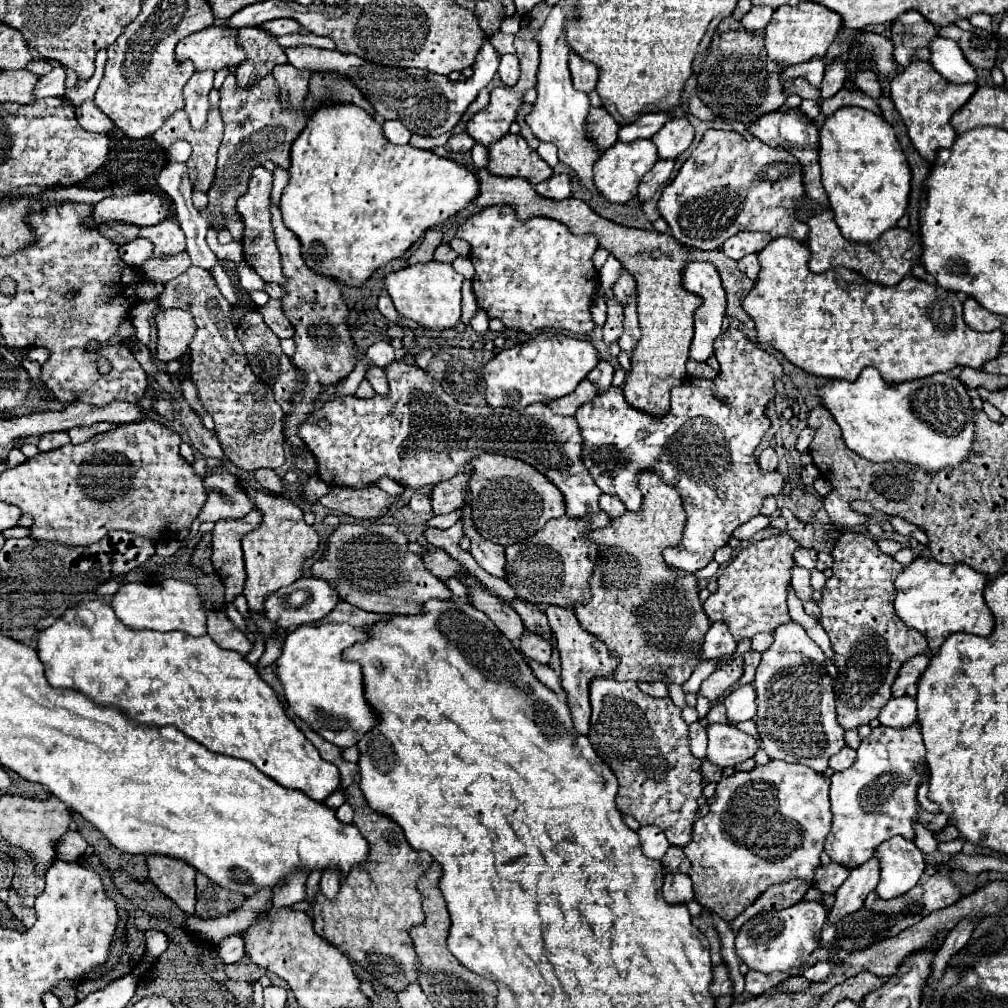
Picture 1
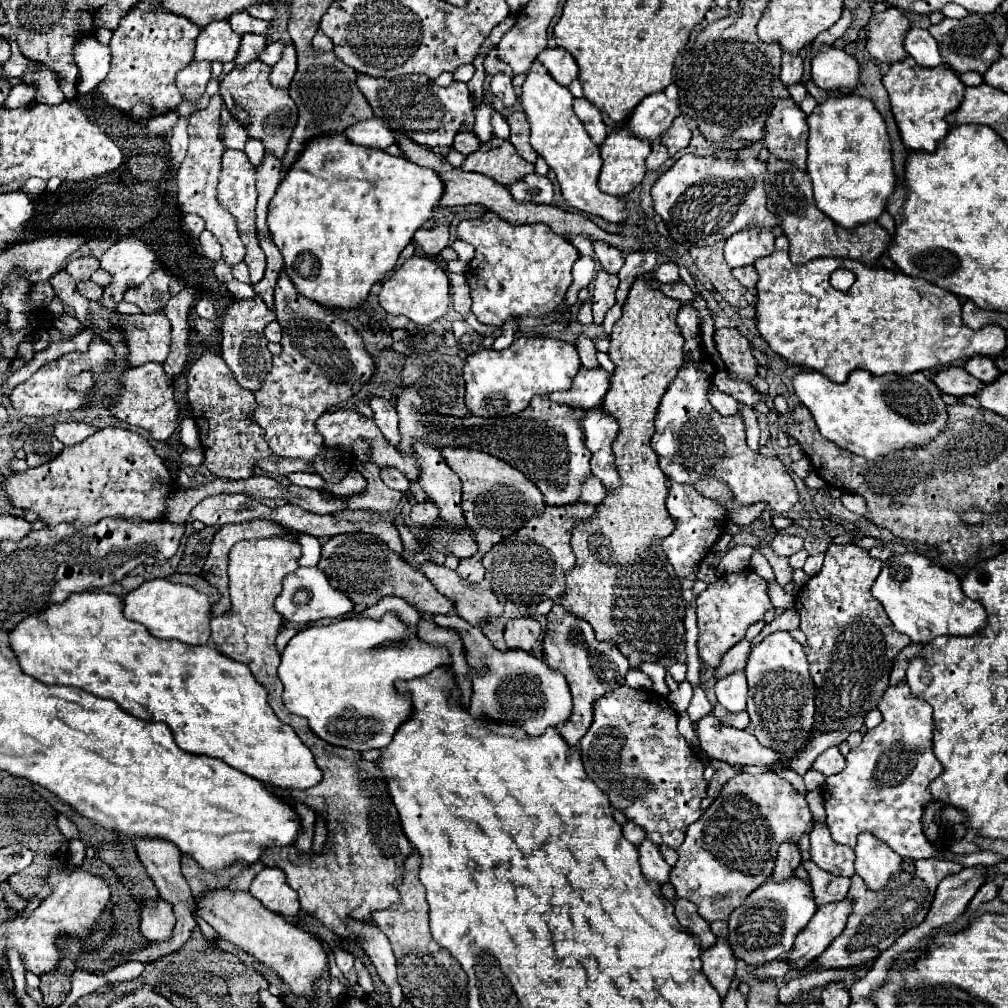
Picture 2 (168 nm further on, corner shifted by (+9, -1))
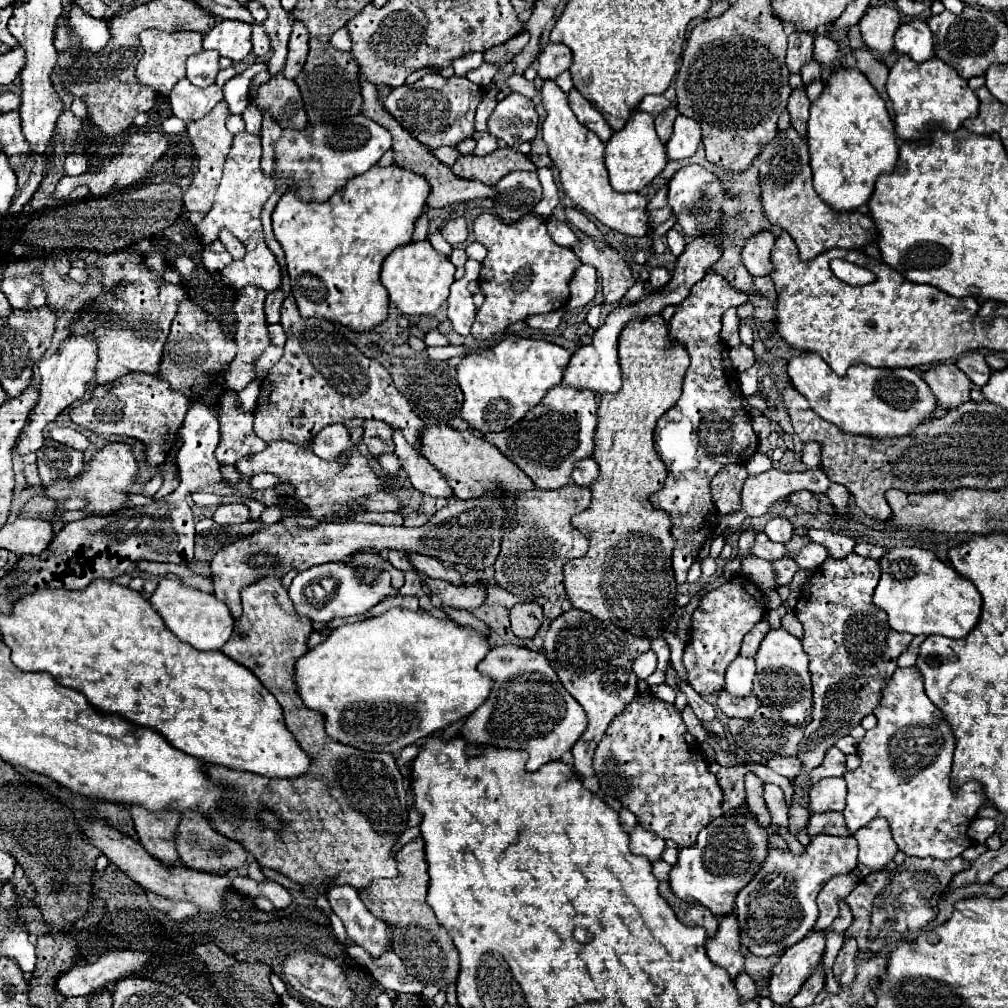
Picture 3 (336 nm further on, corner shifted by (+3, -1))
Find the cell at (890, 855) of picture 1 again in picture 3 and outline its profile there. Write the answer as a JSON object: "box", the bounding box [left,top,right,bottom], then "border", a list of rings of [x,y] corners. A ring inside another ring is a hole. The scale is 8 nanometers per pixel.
{"box":[854,818,898,872],"border":[[[884,818],[868,822],[854,834],[854,838],[858,842],[858,862],[874,872],[884,870],[884,866],[898,852],[898,846],[890,832],[890,824]]]}

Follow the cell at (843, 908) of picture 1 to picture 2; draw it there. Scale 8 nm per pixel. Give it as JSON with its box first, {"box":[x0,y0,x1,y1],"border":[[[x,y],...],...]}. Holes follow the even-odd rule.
{"box":[788,898,852,970],"border":[[[844,898],[818,908],[810,924],[806,924],[806,928],[796,936],[794,950],[788,956],[794,968],[800,970],[804,964],[814,960],[844,930],[852,904],[850,898]]]}

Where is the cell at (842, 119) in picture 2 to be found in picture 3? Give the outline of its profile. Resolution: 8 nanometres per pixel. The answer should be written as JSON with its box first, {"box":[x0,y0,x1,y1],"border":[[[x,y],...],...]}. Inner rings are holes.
{"box":[808,68,898,212],"border":[[[858,68],[832,70],[822,94],[810,104],[808,148],[814,174],[814,190],[838,212],[850,212],[866,204],[880,174],[894,170],[898,146],[894,124],[884,100]]]}

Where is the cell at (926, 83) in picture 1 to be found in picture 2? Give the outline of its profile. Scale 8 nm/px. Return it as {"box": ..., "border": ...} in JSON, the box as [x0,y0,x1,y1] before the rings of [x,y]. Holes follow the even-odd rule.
{"box":[882,56,964,150],"border":[[[910,56],[902,62],[890,66],[888,74],[882,78],[892,112],[908,150],[934,150],[936,144],[948,134],[946,116],[954,112],[964,98],[964,84],[960,76],[950,68],[922,68]]]}

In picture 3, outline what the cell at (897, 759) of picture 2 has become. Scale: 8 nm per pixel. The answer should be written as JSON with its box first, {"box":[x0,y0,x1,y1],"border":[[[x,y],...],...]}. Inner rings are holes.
{"box":[842,668,986,860],"border":[[[896,668],[892,678],[882,688],[882,696],[878,706],[874,708],[874,716],[878,724],[872,730],[866,730],[866,736],[858,742],[858,756],[862,764],[854,772],[846,772],[844,778],[848,782],[848,798],[846,798],[846,810],[842,812],[846,818],[848,830],[854,834],[856,828],[866,826],[870,820],[884,816],[890,822],[892,836],[898,844],[898,848],[906,856],[916,858],[938,858],[938,860],[950,860],[960,856],[968,846],[972,846],[966,830],[970,822],[976,818],[978,810],[986,806],[986,794],[980,782],[966,782],[958,788],[952,788],[950,780],[950,768],[952,768],[952,756],[956,738],[952,734],[950,724],[942,716],[940,710],[934,708],[932,700],[924,692],[922,674],[918,668]]]}

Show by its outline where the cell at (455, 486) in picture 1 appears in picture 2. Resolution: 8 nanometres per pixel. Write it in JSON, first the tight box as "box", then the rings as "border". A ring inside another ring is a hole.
{"box":[410,500,440,526],"border":[[[424,500],[424,502],[416,504],[412,508],[412,514],[410,514],[412,522],[420,524],[420,526],[432,526],[434,520],[438,520],[438,516],[440,516],[438,506],[432,500]]]}

